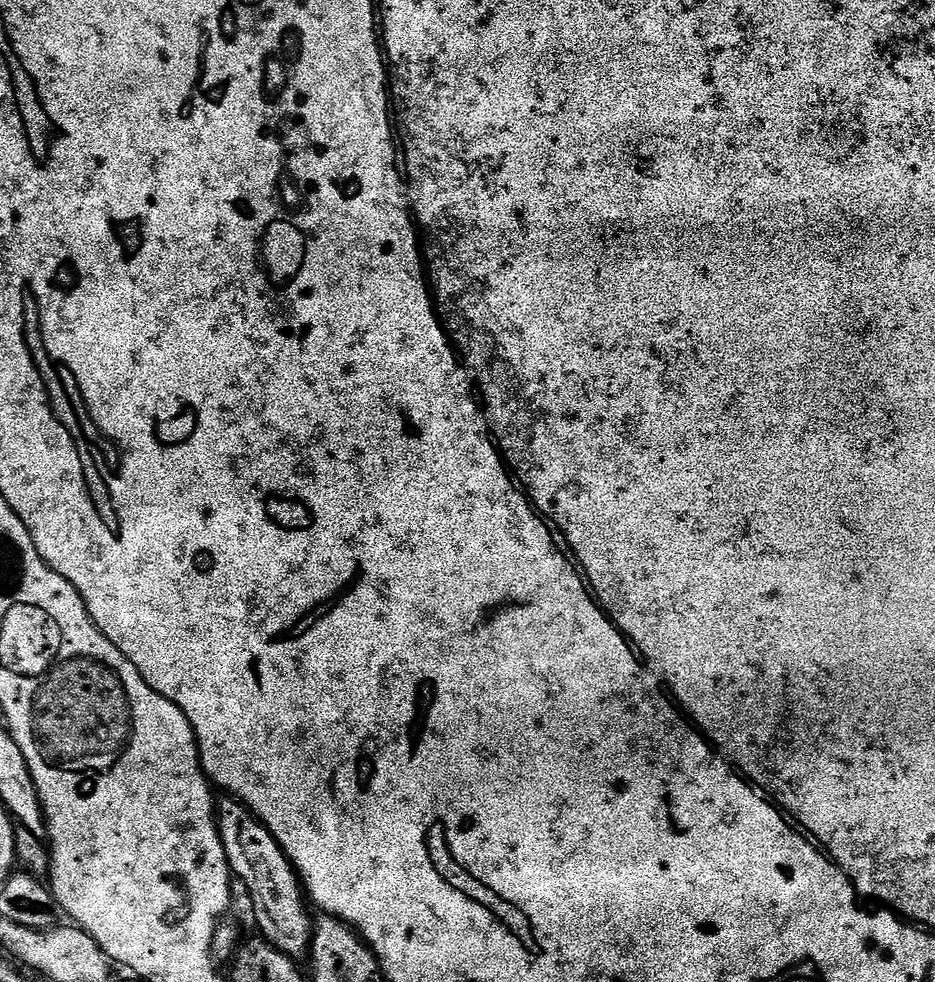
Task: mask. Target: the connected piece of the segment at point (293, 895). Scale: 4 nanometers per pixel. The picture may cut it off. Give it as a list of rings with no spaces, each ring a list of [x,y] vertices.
[[[227,799],[221,804],[219,801],[215,810],[216,825],[228,859],[228,871],[239,883],[240,880],[244,883],[244,888],[252,899],[252,916],[260,927],[259,935],[262,939],[291,960],[303,961],[303,956],[305,959],[309,955],[312,946],[314,920],[313,917],[308,917],[309,905],[300,878],[286,853],[259,818],[241,800]]]

